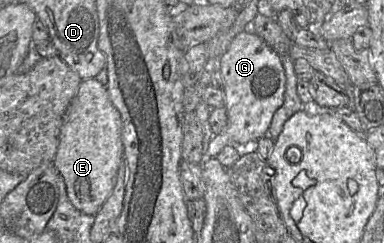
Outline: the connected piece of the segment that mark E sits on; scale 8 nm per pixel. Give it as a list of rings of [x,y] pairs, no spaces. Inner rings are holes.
[[[95,78],[82,80],[77,94],[63,116],[59,145],[53,158],[53,164],[65,182],[67,194],[73,206],[84,214],[96,216],[113,191],[119,167],[124,160],[122,119],[109,98],[106,86]]]

